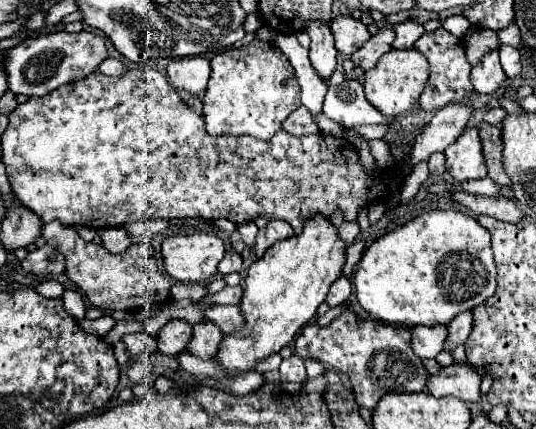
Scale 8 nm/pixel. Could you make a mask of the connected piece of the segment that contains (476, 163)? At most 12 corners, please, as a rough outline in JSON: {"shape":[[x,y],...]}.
{"shape":[[476,128],[444,150],[446,172],[464,182],[486,178]]}

